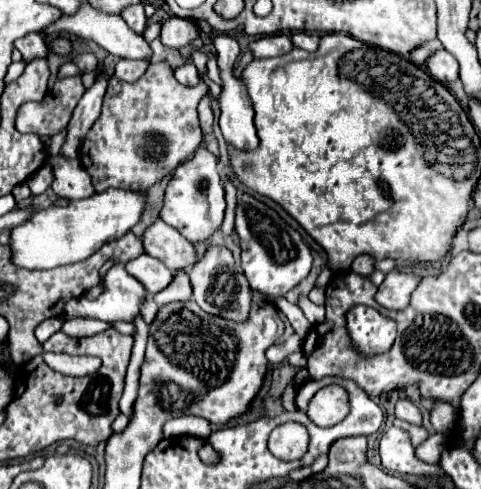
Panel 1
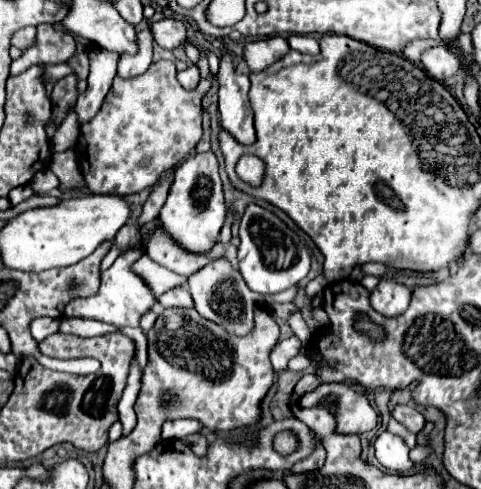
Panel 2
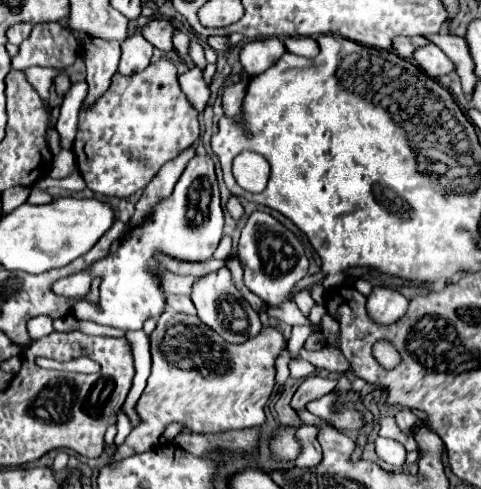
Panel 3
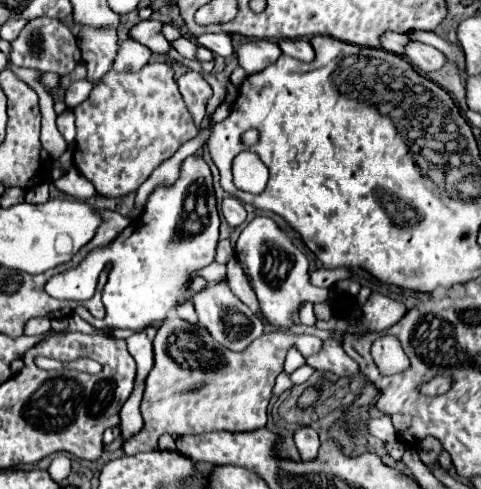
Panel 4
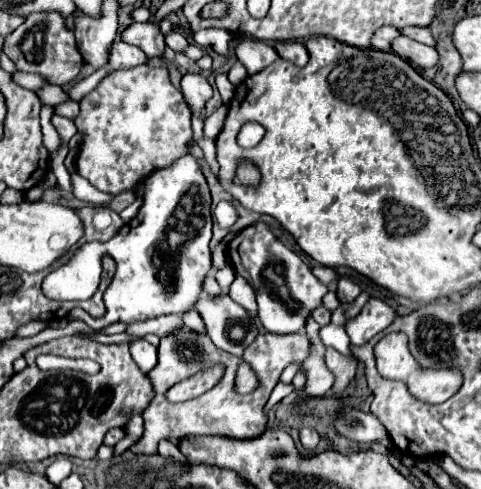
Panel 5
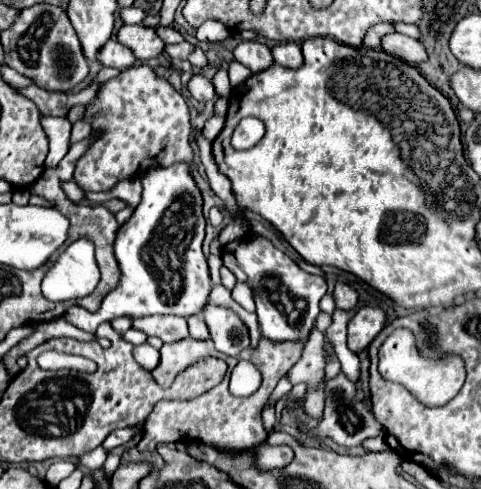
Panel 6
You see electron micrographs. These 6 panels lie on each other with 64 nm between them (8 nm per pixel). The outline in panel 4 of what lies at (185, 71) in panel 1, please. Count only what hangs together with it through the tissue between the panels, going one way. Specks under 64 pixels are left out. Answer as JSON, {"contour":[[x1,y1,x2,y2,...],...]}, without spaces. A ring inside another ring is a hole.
{"contour":[[188,70,186,74,182,74,182,76,178,78,178,88,180,88,182,96,184,96,184,102,186,102,188,110,190,110,192,116,194,116,196,126,200,126,202,118,206,116,206,102,208,102,210,96,212,96,210,84,202,78,200,72]]}

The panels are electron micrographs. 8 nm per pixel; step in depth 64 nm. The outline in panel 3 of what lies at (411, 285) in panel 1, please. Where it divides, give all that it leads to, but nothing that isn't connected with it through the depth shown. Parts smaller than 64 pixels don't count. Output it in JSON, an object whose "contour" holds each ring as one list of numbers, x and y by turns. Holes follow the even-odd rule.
{"contour":[[378,286,370,292,366,308,372,320,380,324,392,324,400,320,400,316,404,316,404,312,408,310,408,300,398,290]]}

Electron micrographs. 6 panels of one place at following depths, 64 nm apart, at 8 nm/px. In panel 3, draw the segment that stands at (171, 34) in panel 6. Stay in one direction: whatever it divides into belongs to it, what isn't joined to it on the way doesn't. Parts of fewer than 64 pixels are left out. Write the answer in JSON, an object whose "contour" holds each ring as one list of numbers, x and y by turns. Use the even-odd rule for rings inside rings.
{"contour":[[190,42,190,60,200,68,204,70,206,68,206,58,204,58,204,48,198,44,198,42]]}

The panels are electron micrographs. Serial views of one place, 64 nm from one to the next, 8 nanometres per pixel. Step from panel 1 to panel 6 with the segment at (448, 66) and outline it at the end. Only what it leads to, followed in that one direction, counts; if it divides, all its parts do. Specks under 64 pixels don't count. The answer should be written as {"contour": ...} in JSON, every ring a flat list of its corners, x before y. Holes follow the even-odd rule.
{"contour":[[398,32,384,36,382,48,388,54,398,56,400,60,404,60,408,64,420,64,420,62,426,62,428,60,428,52,426,52,426,48,422,46,420,40,408,38,408,36,398,34]]}

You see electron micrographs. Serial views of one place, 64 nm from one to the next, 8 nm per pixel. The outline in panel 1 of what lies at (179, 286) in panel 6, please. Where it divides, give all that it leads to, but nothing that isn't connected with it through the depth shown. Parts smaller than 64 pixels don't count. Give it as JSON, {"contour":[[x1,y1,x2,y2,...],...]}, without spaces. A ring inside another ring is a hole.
{"contour":[[198,148,196,154,182,162,174,174,172,180,166,186,166,196,164,196,164,208,160,212,160,218,174,226,186,240,190,242,202,242,206,240,216,228,220,228,222,218,224,218,224,188,220,182,220,174,216,168,216,156,210,154,204,148],[114,264,106,278,104,278,104,292,96,300,86,300,82,298,72,298,68,300,64,308,66,318,98,318,104,322,116,322,116,320,132,320,138,310,140,302,146,296,144,286,132,278,124,266]]}

